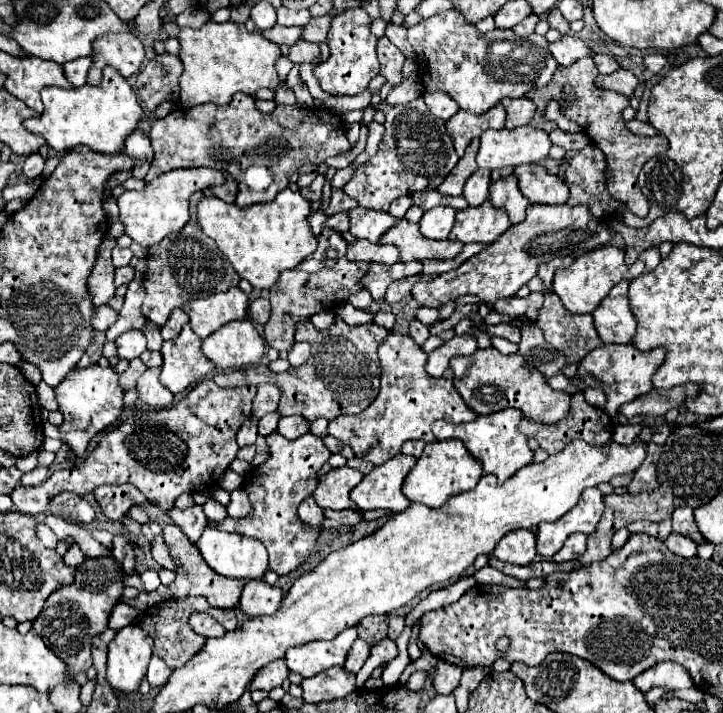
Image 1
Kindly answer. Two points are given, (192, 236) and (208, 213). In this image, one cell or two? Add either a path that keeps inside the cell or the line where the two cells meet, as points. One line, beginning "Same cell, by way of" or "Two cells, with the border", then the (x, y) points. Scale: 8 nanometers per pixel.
Two cells, with the border (204, 197), (197, 204), (196, 209), (199, 228), (201, 228), (203, 234), (206, 234), (217, 243), (219, 250), (227, 257), (231, 266), (236, 270)

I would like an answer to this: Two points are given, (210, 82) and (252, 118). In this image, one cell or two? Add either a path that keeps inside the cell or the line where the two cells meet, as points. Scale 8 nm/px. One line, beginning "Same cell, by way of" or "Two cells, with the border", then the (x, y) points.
Two cells, with the border (177, 106), (187, 109), (208, 103), (227, 105), (233, 100), (235, 94), (238, 93), (248, 94), (253, 97)

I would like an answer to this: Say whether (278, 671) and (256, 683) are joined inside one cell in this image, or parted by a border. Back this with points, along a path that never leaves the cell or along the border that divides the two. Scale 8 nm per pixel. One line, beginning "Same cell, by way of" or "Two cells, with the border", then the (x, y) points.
Same cell, by way of (267, 675)

